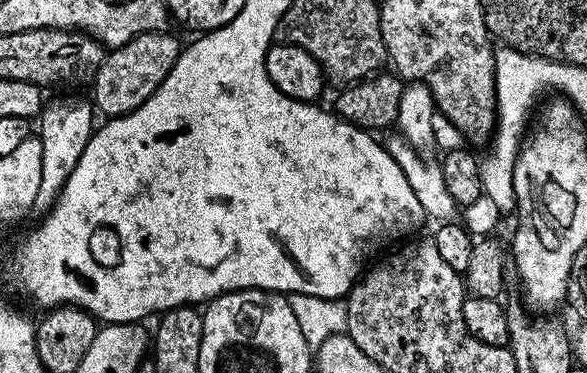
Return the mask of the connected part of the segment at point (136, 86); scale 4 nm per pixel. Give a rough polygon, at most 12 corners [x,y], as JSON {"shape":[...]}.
{"shape":[[171,31],[105,55],[97,113],[124,116],[158,90],[182,51]]}

